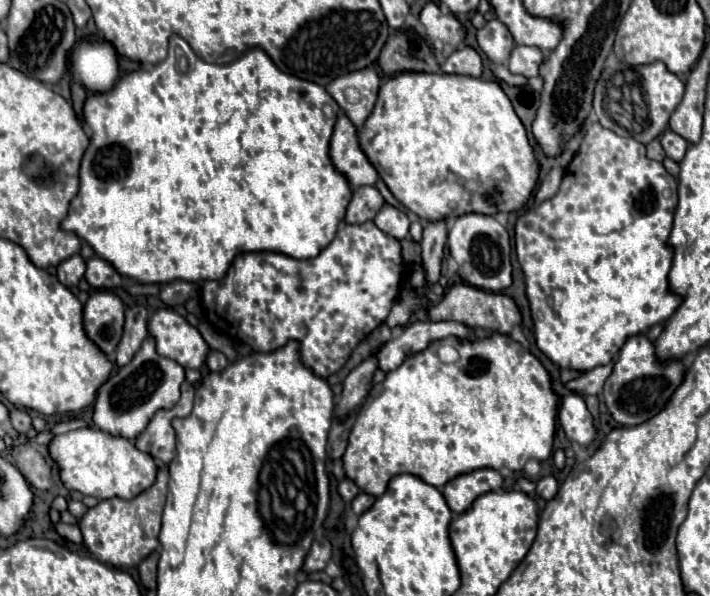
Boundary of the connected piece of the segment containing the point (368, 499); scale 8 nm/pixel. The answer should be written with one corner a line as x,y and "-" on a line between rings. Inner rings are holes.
359,492
359,494
353,498
351,508
353,508
353,512
359,516
359,514
363,514
365,510
369,510
373,502
375,502
373,496
369,496
369,494
365,494
365,492

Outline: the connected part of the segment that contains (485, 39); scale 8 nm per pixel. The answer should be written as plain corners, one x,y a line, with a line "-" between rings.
497,18
489,20
483,28
477,30
477,42
479,42
479,48
487,54
487,58
493,64
507,62
513,50
513,36
505,28
505,24
501,24

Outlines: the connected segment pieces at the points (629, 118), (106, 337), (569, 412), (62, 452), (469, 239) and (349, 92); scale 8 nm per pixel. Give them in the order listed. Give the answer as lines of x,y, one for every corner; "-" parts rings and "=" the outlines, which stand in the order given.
661,62
633,68
627,64
617,64
615,68
605,66
595,86
593,108
603,128
609,128
619,136
631,136
641,144
649,144
667,130
667,122
679,106
683,94
685,84
=
95,290
83,306
85,334
105,356
113,356
121,340
123,312
123,302
105,290
=
567,394
559,404
559,424
565,430
565,436
573,442
589,446
595,438
593,418
585,406
581,394
=
93,426
53,436
49,442
49,456
57,464
59,478
67,490
77,490
99,500
115,496
135,498
139,492
147,490
157,476
157,464
147,452
137,450
135,444
125,438
109,436
=
471,212
455,218
447,236
447,244
451,256
459,264
459,276
469,286
489,290
489,292
501,292
511,286
509,234
493,216
481,216
477,212
=
363,68
361,72
349,72
349,76
339,76
337,80
333,80
333,84
327,84
325,88
341,106
341,110
345,110
347,118
357,128
361,128
375,106
379,76
373,68

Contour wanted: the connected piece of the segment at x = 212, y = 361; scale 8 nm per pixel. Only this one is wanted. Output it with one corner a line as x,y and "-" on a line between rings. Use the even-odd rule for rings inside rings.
209,350
205,364
211,366
211,372
219,372
219,370
223,370
227,366
227,358
225,358
225,354
221,354
217,350

